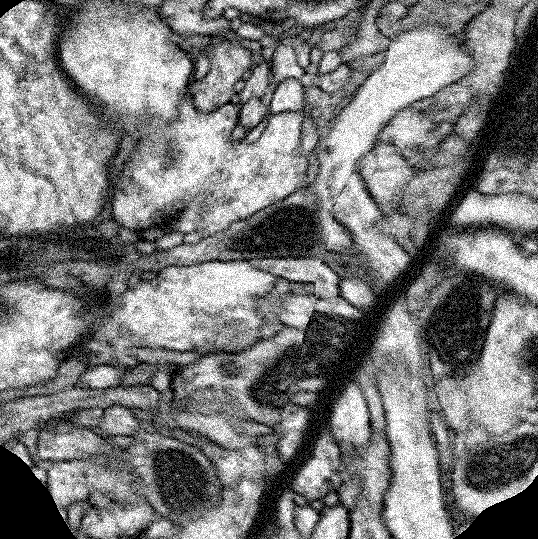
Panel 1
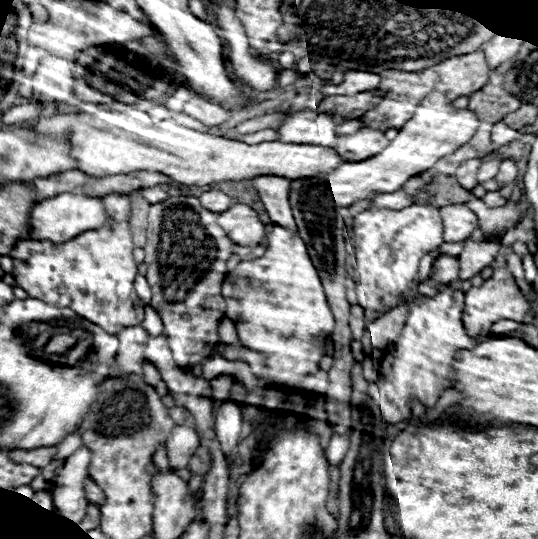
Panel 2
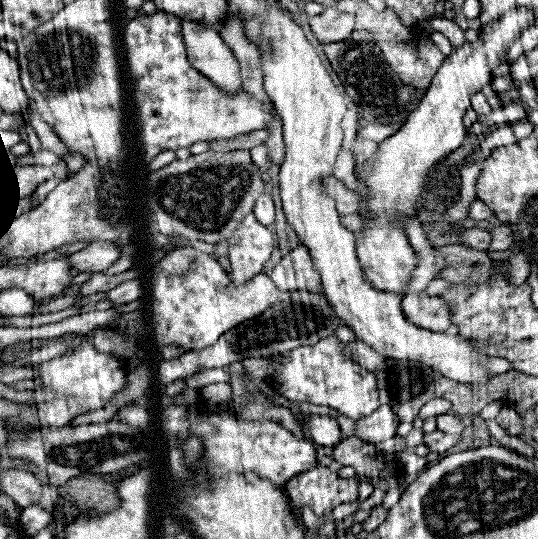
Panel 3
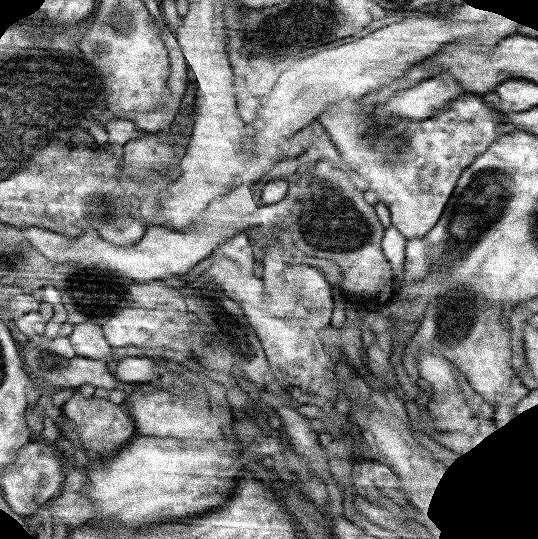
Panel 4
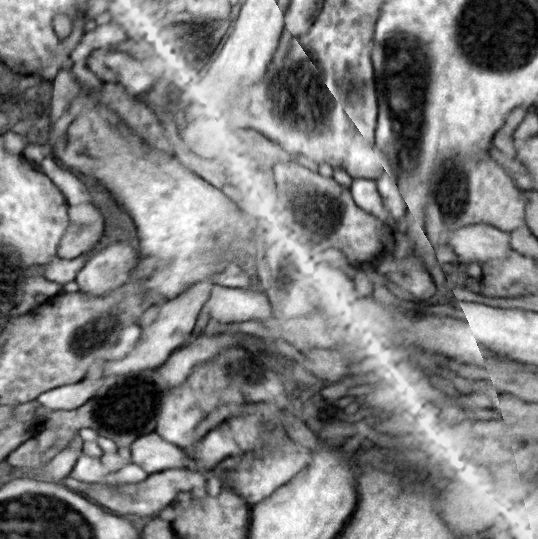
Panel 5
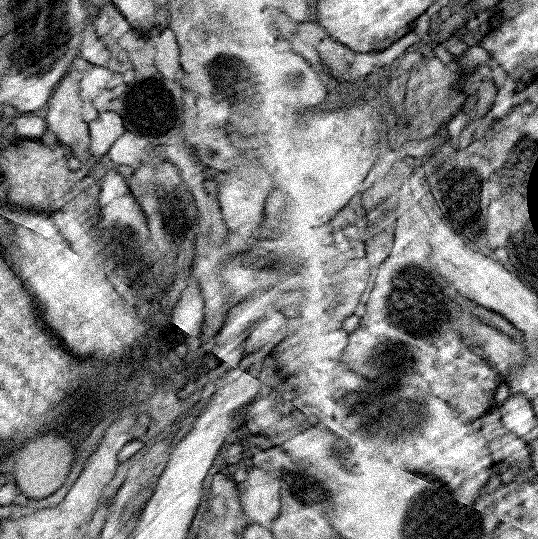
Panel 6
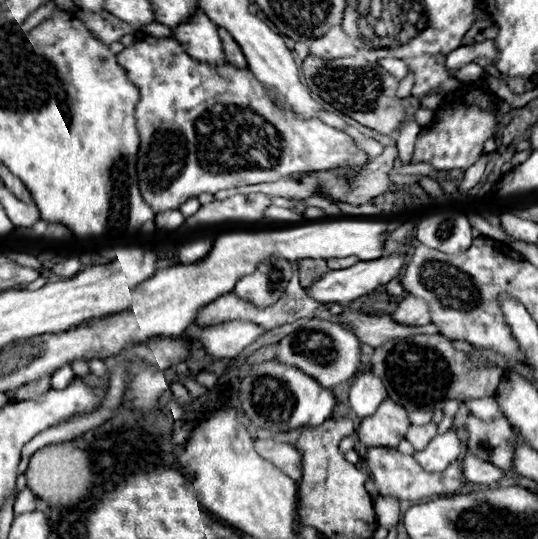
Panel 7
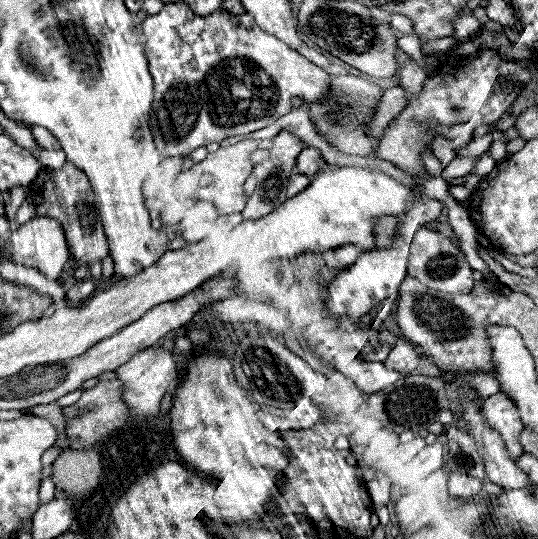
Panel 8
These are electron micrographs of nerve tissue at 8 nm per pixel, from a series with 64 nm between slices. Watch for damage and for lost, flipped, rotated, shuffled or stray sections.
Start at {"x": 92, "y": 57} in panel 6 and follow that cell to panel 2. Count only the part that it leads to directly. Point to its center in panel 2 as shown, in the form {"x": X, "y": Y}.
{"x": 488, "y": 171}

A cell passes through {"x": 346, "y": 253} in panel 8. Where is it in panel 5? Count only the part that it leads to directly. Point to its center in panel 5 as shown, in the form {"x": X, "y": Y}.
{"x": 231, "y": 277}

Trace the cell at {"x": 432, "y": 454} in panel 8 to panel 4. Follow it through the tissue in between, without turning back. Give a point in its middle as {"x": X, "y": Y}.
{"x": 32, "y": 326}

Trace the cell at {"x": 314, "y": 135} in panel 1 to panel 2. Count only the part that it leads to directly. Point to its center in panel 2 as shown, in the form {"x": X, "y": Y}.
{"x": 397, "y": 201}

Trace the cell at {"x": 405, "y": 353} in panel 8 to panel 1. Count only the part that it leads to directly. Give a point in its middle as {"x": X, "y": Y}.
{"x": 405, "y": 133}

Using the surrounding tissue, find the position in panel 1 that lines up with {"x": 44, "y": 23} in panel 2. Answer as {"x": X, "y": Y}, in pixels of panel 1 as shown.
{"x": 512, "y": 410}

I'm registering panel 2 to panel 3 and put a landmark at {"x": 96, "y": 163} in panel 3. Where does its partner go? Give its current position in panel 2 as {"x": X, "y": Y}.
{"x": 91, "y": 427}

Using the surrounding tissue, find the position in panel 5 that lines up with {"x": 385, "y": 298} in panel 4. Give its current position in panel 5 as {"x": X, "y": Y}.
{"x": 391, "y": 243}

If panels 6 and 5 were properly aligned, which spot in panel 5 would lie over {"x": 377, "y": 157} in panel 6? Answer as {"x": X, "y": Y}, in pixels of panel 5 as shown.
{"x": 185, "y": 170}

